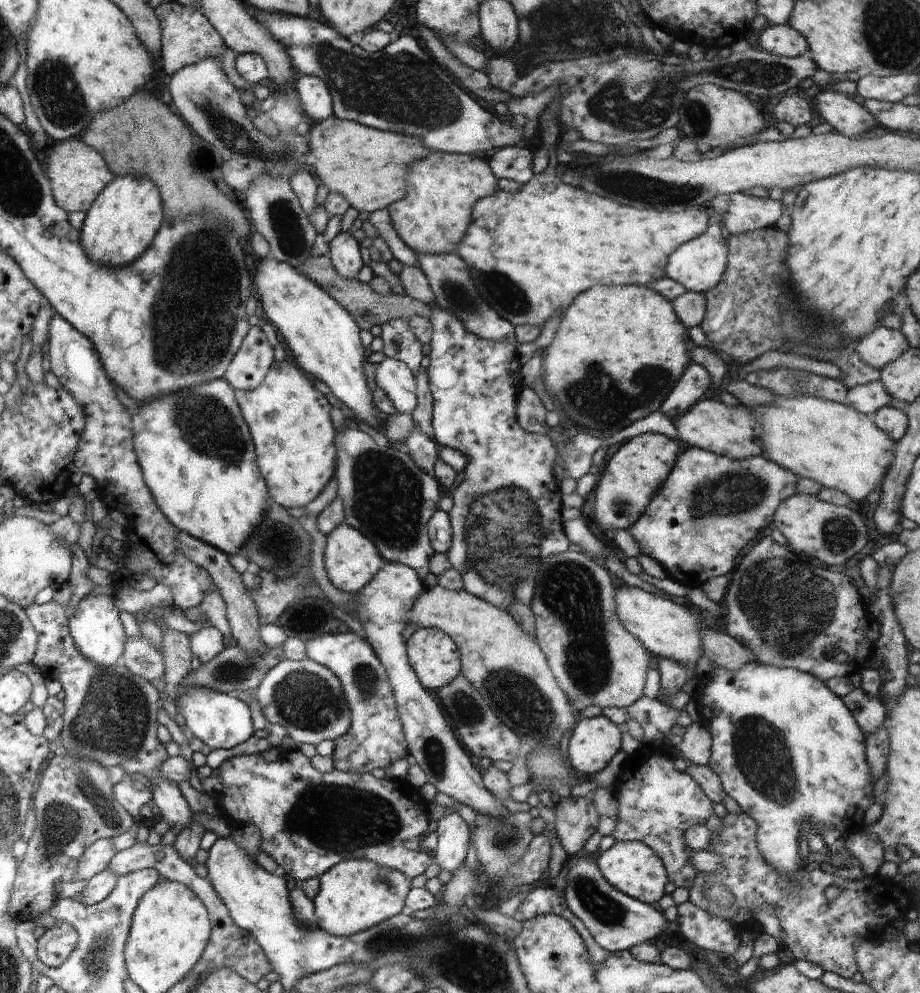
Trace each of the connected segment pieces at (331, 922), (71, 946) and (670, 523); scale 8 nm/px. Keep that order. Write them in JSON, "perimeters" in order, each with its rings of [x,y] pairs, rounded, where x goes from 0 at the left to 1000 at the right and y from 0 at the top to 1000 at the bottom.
{"perimeters":[[[[376,865],[347,883],[347,897],[340,907],[343,932],[361,943],[383,943],[441,917],[440,904],[447,885],[434,876],[398,865]]],[[[59,931],[40,947],[40,963],[52,975],[63,974],[83,957],[86,945],[76,931]]],[[[750,450],[737,459],[724,485],[702,510],[702,516],[683,534],[697,558],[715,565],[721,580],[749,593],[759,592],[776,581],[797,576],[807,552],[813,551],[812,546],[824,542],[839,528],[848,507],[865,496],[867,483],[868,479],[832,460],[793,463],[790,459]]]]}

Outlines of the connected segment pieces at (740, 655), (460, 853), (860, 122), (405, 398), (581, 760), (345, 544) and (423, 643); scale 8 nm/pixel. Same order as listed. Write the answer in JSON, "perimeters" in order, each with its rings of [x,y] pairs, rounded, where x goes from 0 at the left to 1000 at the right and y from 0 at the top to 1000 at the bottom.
{"perimeters":[[[[767,631],[763,634],[763,657],[778,671],[793,677],[800,677],[815,666],[820,666],[817,657],[796,642],[787,633],[773,634]]],[[[490,816],[475,828],[476,852],[472,867],[479,875],[493,880],[502,870],[505,870],[507,858],[512,839],[509,830],[497,819]]],[[[901,88],[889,89],[888,108],[907,132],[924,139],[948,135],[954,124],[940,107]]],[[[418,360],[409,367],[409,387],[420,395],[432,415],[448,417],[454,407],[451,377],[437,364]]],[[[657,720],[629,724],[613,749],[617,767],[635,780],[650,779],[674,757],[675,736]]],[[[376,527],[368,528],[354,540],[352,570],[359,586],[372,596],[389,597],[409,580],[417,565],[407,548]]],[[[454,632],[440,647],[443,667],[454,682],[454,687],[464,695],[474,697],[489,689],[501,679],[501,658],[496,648],[485,636],[474,632]]]]}

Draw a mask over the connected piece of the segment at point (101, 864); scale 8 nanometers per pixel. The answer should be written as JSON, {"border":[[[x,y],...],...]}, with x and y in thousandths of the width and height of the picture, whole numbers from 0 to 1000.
{"border":[[[105,846],[96,852],[96,856],[88,862],[83,885],[98,886],[108,878],[114,876],[127,861],[123,846]]]}

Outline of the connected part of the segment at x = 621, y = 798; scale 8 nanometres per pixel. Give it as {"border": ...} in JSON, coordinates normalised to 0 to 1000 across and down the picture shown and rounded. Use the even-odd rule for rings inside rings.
{"border":[[[713,753],[707,763],[682,768],[670,792],[672,824],[667,838],[662,841],[668,847],[696,847],[707,852],[722,869],[726,887],[735,894],[749,895],[759,877],[750,870],[752,855],[743,848],[743,838],[757,830],[766,830],[776,820],[775,808],[750,779],[733,773],[730,761]]]}

